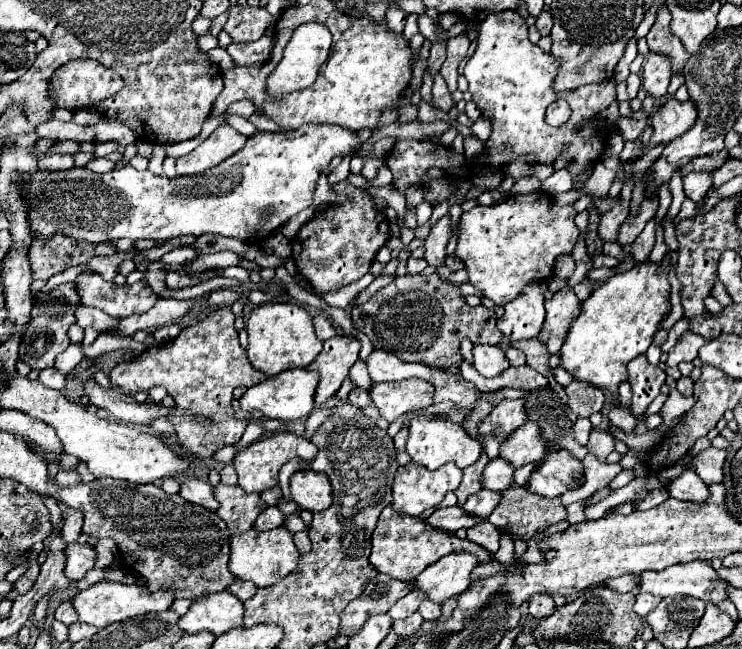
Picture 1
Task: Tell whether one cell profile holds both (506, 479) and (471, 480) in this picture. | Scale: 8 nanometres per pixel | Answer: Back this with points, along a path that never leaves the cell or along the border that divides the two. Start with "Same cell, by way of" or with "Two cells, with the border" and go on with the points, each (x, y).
Two cells, with the border (482, 488), (482, 485), (480, 484), (480, 478), (483, 474), (484, 468), (486, 467), (486, 464), (488, 464), (489, 459), (491, 457)

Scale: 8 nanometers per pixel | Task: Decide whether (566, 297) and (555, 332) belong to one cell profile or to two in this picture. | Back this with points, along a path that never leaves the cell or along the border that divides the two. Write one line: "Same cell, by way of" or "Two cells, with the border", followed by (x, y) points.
Same cell, by way of (562, 315)

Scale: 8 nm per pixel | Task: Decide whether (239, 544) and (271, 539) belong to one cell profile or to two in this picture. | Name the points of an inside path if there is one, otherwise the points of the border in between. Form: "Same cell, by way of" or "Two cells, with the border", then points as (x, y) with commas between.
Same cell, by way of (255, 558)

